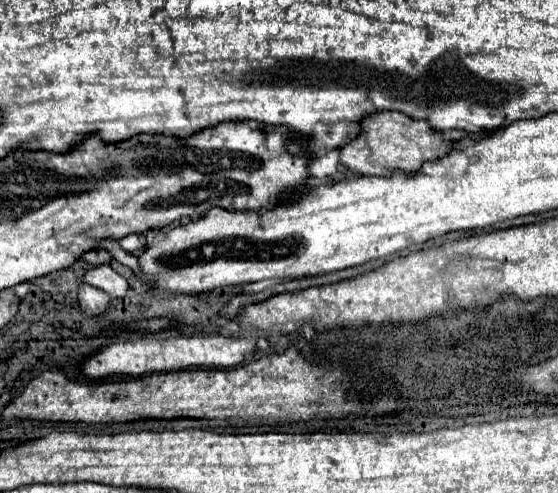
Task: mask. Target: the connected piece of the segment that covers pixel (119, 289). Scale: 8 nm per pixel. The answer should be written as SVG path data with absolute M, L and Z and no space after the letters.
M98 264L98 266L92 266L90 270L86 270L84 282L90 284L90 286L96 286L96 288L100 288L100 290L108 292L110 296L116 296L116 298L122 298L126 294L126 290L128 290L126 278L116 274L106 264Z

